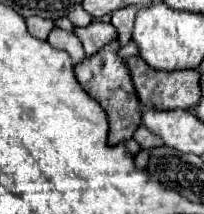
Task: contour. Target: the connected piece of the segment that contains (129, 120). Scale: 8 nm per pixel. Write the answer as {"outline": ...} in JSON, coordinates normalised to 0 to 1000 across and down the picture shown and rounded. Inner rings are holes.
{"outline":[[[549,196],[539,224],[510,215],[490,243],[471,243],[461,262],[441,262],[412,290],[392,290],[382,308],[363,308],[363,346],[373,346],[373,374],[402,402],[402,421],[431,449],[451,449],[529,533],[529,579],[539,579],[529,673],[539,682],[637,654],[657,607],[686,579],[686,477],[657,430],[627,318],[608,308],[608,280],[588,262],[569,262],[569,234],[578,234],[578,196]]]}

